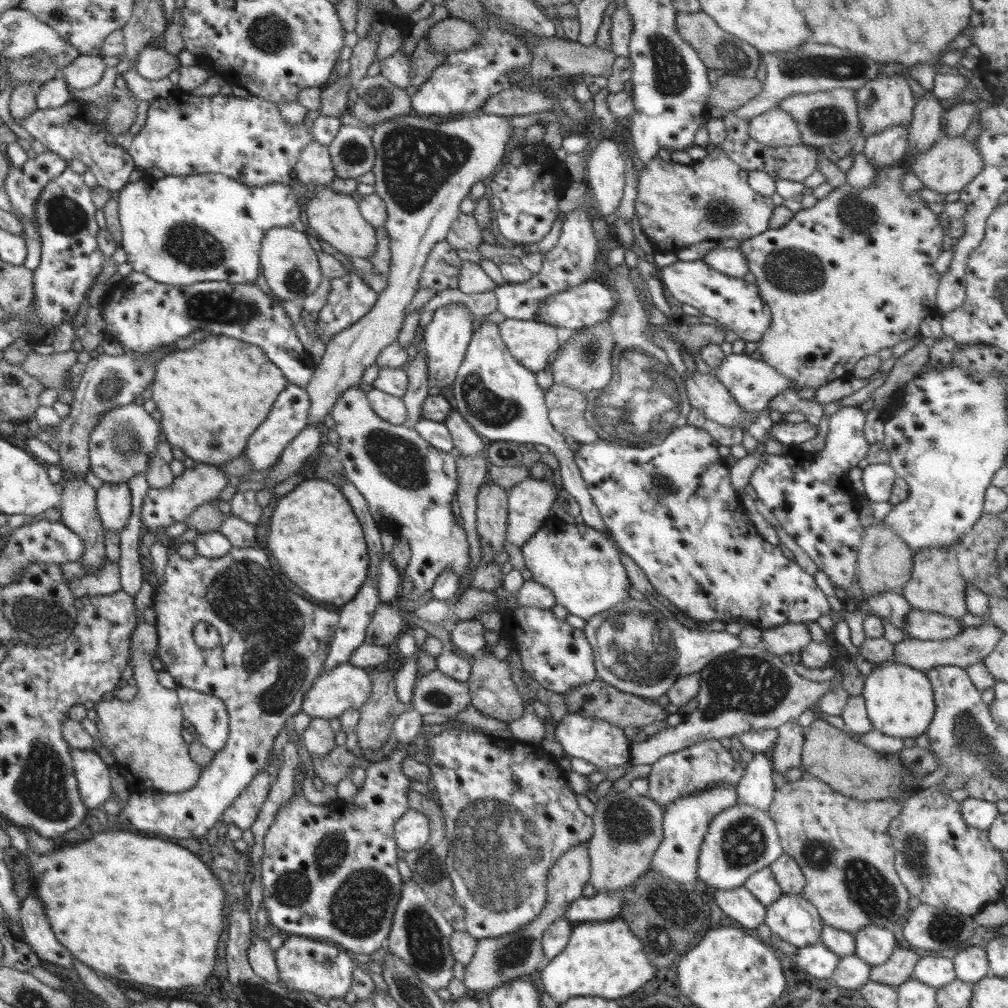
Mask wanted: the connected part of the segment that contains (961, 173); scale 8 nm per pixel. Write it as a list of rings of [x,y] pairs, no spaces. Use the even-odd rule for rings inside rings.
[[[956,136],[940,138],[938,142],[934,142],[934,146],[918,154],[910,172],[914,173],[927,189],[947,195],[950,192],[960,192],[965,188],[965,184],[970,183],[983,169],[984,160],[980,158],[976,144]]]

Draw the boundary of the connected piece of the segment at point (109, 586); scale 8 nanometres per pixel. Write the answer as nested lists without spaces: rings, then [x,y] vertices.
[[[80,561],[61,564],[60,568],[76,598],[113,594],[121,589],[119,563],[116,561],[106,561],[96,574],[90,574]]]

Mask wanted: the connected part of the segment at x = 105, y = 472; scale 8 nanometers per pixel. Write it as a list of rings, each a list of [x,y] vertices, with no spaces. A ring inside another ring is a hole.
[[[142,405],[117,406],[106,411],[91,430],[88,443],[91,470],[103,482],[127,483],[136,474],[145,472],[149,458],[164,440],[161,427]]]

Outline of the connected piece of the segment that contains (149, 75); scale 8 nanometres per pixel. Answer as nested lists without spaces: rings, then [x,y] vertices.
[[[144,47],[139,52],[136,70],[148,80],[162,80],[179,68],[177,56],[160,47]]]

